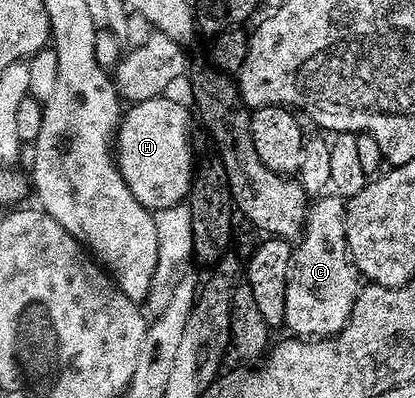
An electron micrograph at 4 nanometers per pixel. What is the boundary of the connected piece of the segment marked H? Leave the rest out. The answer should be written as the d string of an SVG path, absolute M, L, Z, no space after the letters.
M171 96L128 105L119 119L117 161L121 176L141 205L158 212L164 206L182 203L190 195L193 181L186 108L174 102Z

